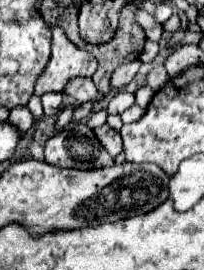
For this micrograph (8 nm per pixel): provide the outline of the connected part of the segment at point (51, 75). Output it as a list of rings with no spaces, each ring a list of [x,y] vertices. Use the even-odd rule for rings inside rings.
[[[53,27],[53,51],[47,69],[37,79],[35,95],[45,93],[65,93],[65,85],[75,77],[91,77],[97,69],[97,59],[79,47],[75,47],[67,35]]]

